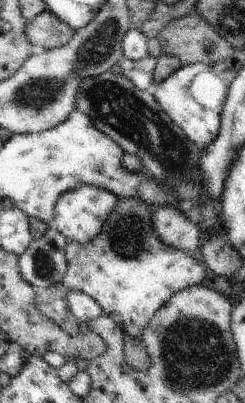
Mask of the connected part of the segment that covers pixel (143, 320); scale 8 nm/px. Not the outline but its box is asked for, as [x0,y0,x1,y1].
[61,199,205,336]

